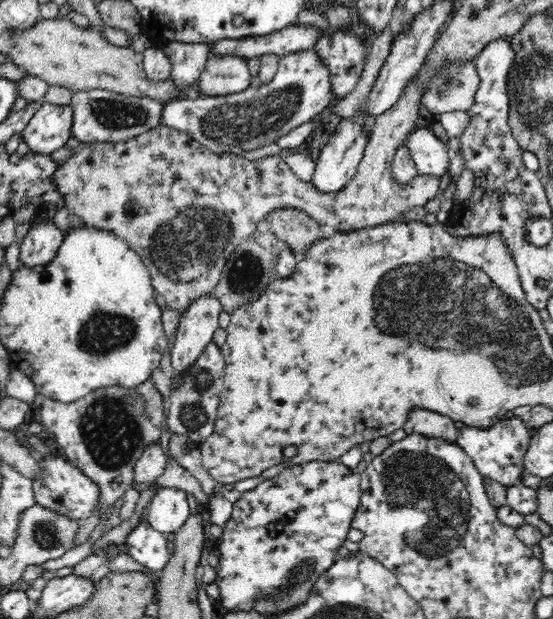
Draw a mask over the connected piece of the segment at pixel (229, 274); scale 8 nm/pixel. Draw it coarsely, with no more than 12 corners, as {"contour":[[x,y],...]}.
{"contour":[[266,218],[229,255],[212,295],[223,312],[278,278],[284,245]]}

